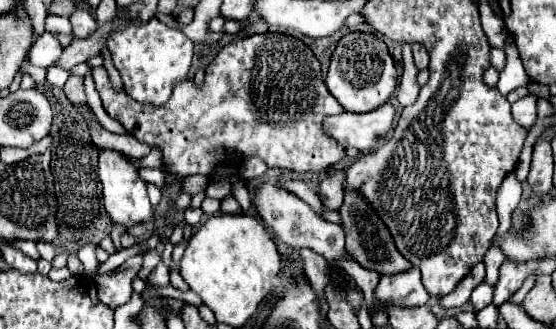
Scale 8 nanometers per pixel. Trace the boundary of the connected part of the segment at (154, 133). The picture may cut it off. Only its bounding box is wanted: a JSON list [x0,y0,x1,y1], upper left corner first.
[91,32,345,178]

